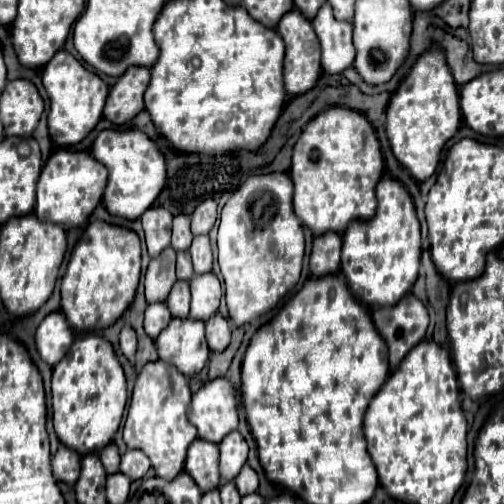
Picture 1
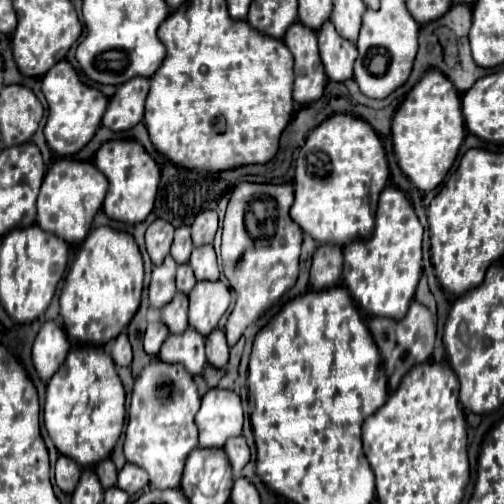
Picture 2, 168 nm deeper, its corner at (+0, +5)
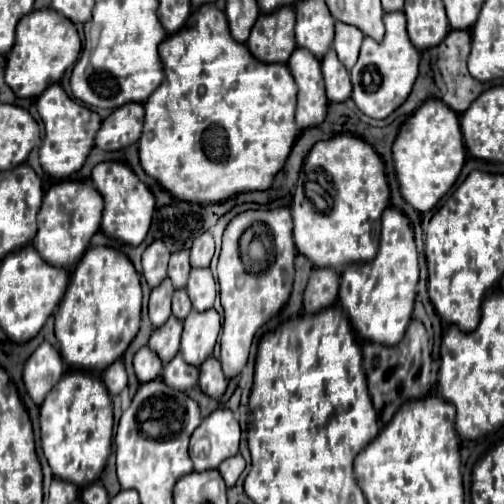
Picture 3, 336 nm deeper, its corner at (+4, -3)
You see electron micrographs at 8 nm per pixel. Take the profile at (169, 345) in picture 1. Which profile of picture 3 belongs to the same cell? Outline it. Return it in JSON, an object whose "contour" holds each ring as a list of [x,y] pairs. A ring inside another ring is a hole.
{"contour":[[[180,354],[172,362],[168,362],[164,366],[164,372],[162,372],[164,384],[170,386],[170,388],[174,388],[174,390],[182,390],[182,392],[184,390],[190,390],[198,382],[198,376],[200,376],[198,368],[190,368],[182,360]]]}

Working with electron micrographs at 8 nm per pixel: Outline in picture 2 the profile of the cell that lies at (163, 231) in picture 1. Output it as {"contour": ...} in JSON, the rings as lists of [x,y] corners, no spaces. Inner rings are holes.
{"contour":[[[156,218],[146,230],[146,248],[154,264],[160,264],[164,256],[170,252],[174,236],[174,226],[162,218]]]}

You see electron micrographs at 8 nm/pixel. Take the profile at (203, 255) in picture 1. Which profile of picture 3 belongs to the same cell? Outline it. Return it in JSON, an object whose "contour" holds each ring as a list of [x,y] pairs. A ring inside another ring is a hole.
{"contour":[[[192,268],[186,292],[196,312],[210,310],[216,300],[216,282],[210,268]]]}

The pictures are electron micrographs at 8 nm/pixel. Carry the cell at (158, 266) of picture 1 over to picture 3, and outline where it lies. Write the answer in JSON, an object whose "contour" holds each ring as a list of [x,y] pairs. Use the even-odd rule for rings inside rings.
{"contour":[[[168,278],[158,288],[152,290],[150,300],[148,300],[148,314],[150,314],[150,322],[154,328],[160,328],[170,318],[172,292],[174,292],[174,288]]]}

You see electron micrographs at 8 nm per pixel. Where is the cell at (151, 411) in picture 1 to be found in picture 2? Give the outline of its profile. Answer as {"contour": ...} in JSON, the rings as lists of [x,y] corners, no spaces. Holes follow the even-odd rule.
{"contour":[[[154,360],[144,366],[136,378],[128,414],[124,454],[128,462],[146,468],[152,488],[164,490],[180,486],[184,462],[188,454],[198,446],[198,428],[194,424],[198,404],[200,396],[192,376],[184,370],[176,372],[176,368],[170,368],[170,364]]]}

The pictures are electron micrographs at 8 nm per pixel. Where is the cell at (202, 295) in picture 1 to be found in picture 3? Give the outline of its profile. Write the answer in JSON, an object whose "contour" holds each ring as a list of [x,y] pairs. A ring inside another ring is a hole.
{"contour":[[[216,310],[210,312],[190,312],[184,320],[180,354],[190,366],[202,366],[206,358],[212,356],[216,338],[220,332],[220,316]]]}

